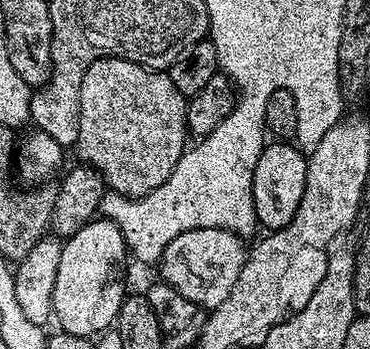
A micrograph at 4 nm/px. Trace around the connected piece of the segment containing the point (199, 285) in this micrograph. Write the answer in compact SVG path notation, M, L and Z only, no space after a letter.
M196 228L188 232L180 232L172 244L164 248L160 259L162 266L161 281L176 288L180 296L192 300L192 304L209 312L228 297L236 280L240 277L240 268L244 268L248 246L238 235L220 228Z

